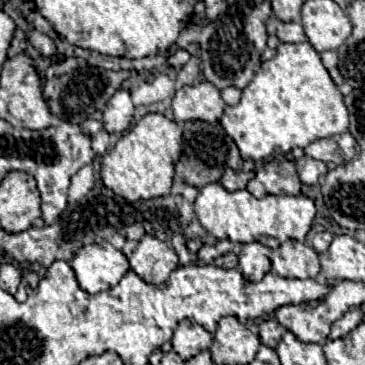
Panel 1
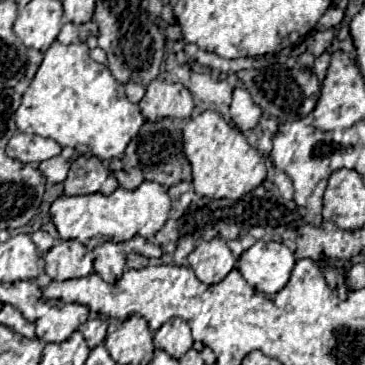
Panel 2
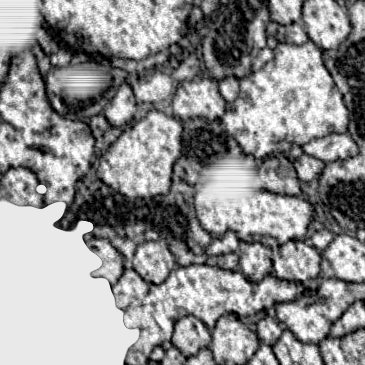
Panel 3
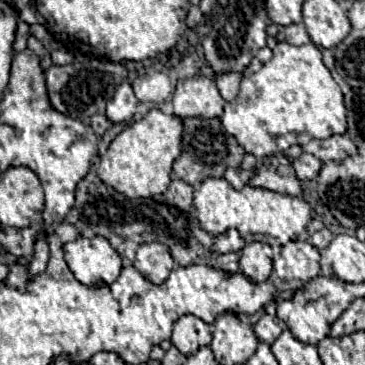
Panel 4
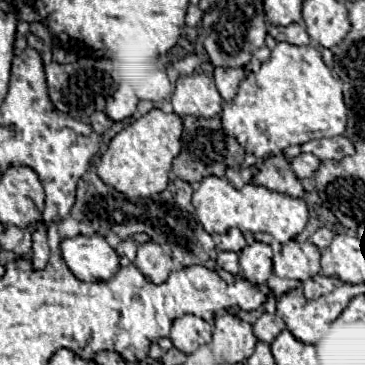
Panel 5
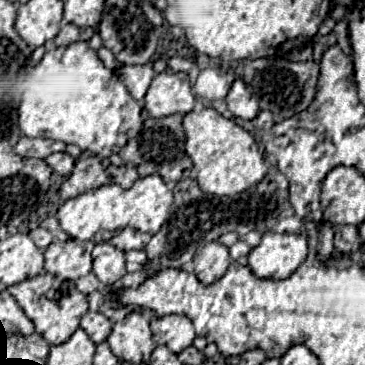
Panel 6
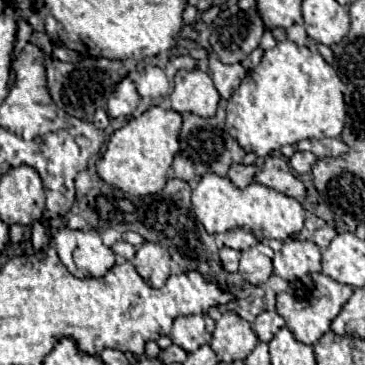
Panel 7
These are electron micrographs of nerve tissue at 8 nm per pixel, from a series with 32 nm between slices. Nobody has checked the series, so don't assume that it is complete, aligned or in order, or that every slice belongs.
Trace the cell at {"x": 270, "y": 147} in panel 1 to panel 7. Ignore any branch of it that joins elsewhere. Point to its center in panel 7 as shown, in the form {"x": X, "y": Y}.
{"x": 293, "y": 96}

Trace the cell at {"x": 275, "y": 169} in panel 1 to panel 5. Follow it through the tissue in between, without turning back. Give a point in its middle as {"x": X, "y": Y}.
{"x": 278, "y": 175}

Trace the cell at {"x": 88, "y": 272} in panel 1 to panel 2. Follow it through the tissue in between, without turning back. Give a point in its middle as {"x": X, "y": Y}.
{"x": 267, "y": 265}

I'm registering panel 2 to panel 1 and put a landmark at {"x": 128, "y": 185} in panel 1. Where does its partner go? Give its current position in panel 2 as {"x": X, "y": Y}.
{"x": 236, "y": 185}

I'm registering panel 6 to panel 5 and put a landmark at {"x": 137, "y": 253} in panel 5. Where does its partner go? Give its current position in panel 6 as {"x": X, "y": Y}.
{"x": 227, "y": 253}

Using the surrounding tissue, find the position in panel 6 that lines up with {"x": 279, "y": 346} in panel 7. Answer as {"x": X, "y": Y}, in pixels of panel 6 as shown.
{"x": 85, "y": 346}

